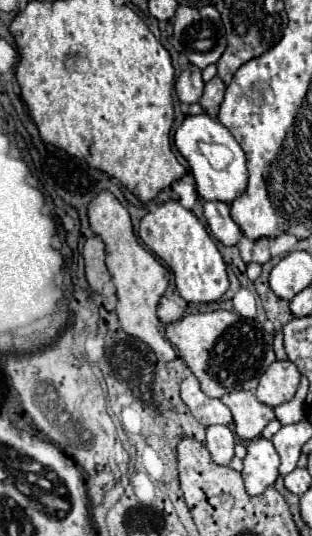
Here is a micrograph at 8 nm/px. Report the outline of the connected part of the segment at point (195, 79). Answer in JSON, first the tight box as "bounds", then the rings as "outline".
{"bounds":[177,64,203,104],"outline":[[[193,64],[181,72],[181,76],[177,78],[177,96],[181,102],[185,104],[195,104],[201,100],[203,94],[203,80],[201,80],[201,70],[195,68]]]}

